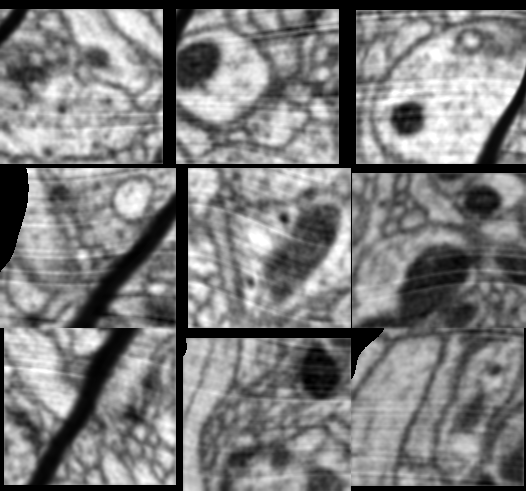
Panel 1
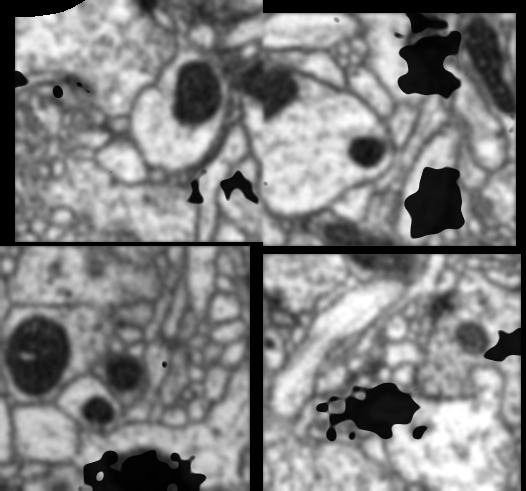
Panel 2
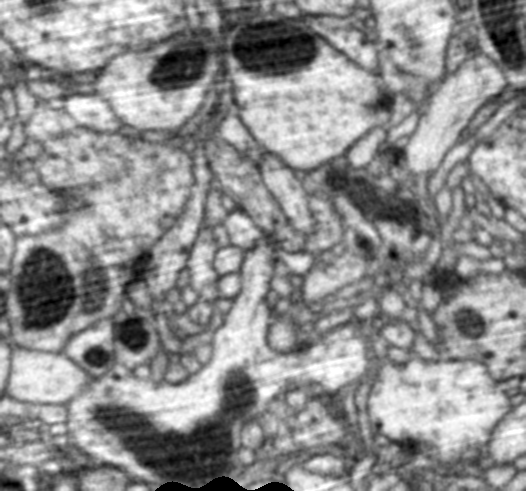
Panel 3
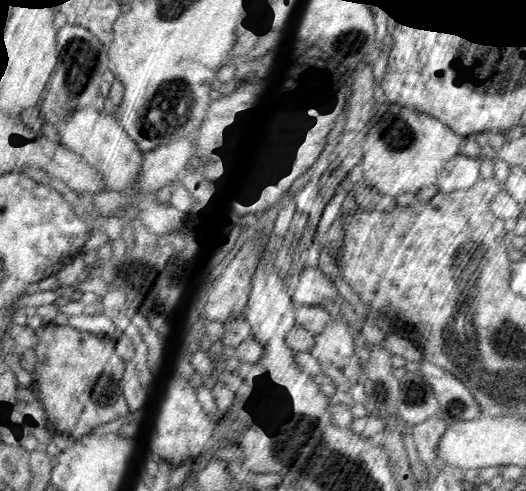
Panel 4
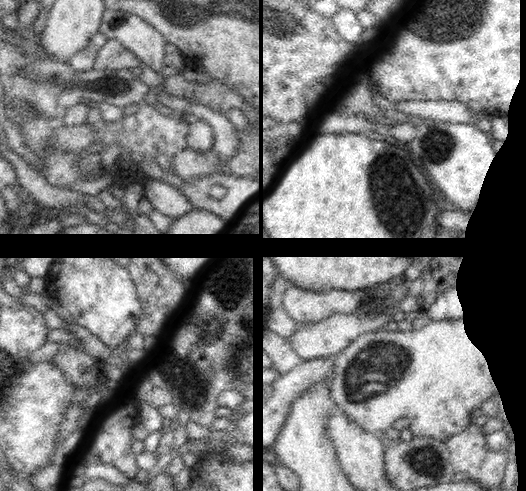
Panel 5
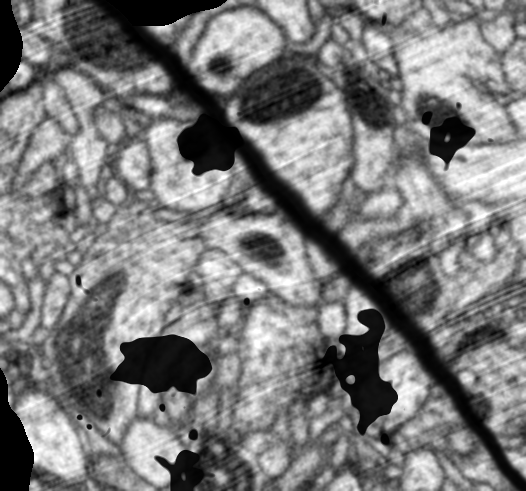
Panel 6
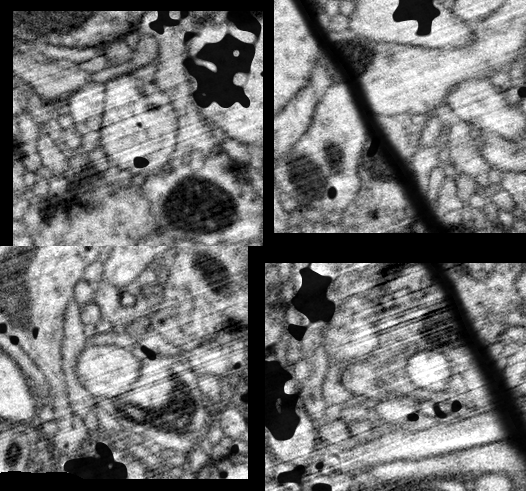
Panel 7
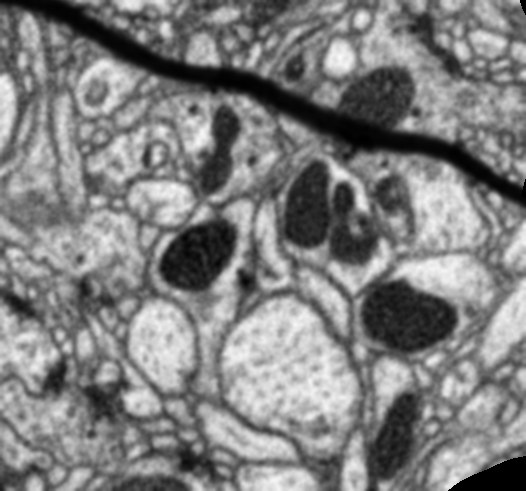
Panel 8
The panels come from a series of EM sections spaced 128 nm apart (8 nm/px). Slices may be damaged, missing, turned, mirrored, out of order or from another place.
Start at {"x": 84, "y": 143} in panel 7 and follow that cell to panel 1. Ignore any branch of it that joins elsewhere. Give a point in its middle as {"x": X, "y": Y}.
{"x": 270, "y": 126}

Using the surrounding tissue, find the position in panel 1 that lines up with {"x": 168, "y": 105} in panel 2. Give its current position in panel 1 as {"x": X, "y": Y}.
{"x": 232, "y": 76}

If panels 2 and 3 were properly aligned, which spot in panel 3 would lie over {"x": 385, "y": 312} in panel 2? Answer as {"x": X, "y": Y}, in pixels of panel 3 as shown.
{"x": 376, "y": 269}

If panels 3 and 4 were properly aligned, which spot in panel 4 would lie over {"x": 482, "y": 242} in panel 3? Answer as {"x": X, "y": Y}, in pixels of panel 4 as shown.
{"x": 92, "y": 300}

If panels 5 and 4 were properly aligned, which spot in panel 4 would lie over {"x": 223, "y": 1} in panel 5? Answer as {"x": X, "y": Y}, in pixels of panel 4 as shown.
{"x": 471, "y": 308}

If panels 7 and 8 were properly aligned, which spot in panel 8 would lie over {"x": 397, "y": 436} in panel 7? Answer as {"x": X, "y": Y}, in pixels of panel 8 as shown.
{"x": 293, "y": 8}

